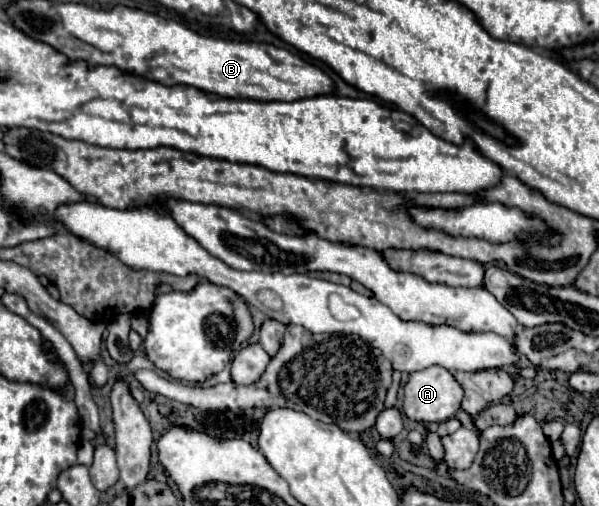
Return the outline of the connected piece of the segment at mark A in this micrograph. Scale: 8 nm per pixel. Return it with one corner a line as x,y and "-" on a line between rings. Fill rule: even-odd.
429,366
425,370
413,372
403,390
405,390
405,394
403,394
405,416
409,420
421,422
421,424
431,424
431,422
439,424
439,422
453,418
453,414
461,408
461,400
463,400
463,388
457,384
457,380
451,376
451,372
441,366

